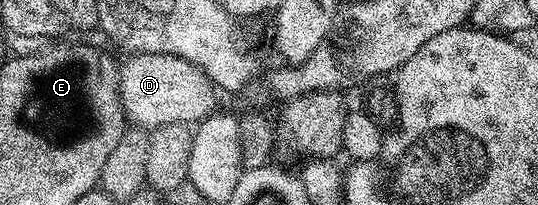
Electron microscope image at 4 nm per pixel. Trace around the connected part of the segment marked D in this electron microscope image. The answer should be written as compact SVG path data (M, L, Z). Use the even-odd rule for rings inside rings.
M134 53L119 69L117 91L121 96L121 110L134 126L145 131L163 127L167 123L200 123L214 112L218 94L209 76L195 63L175 55Z

